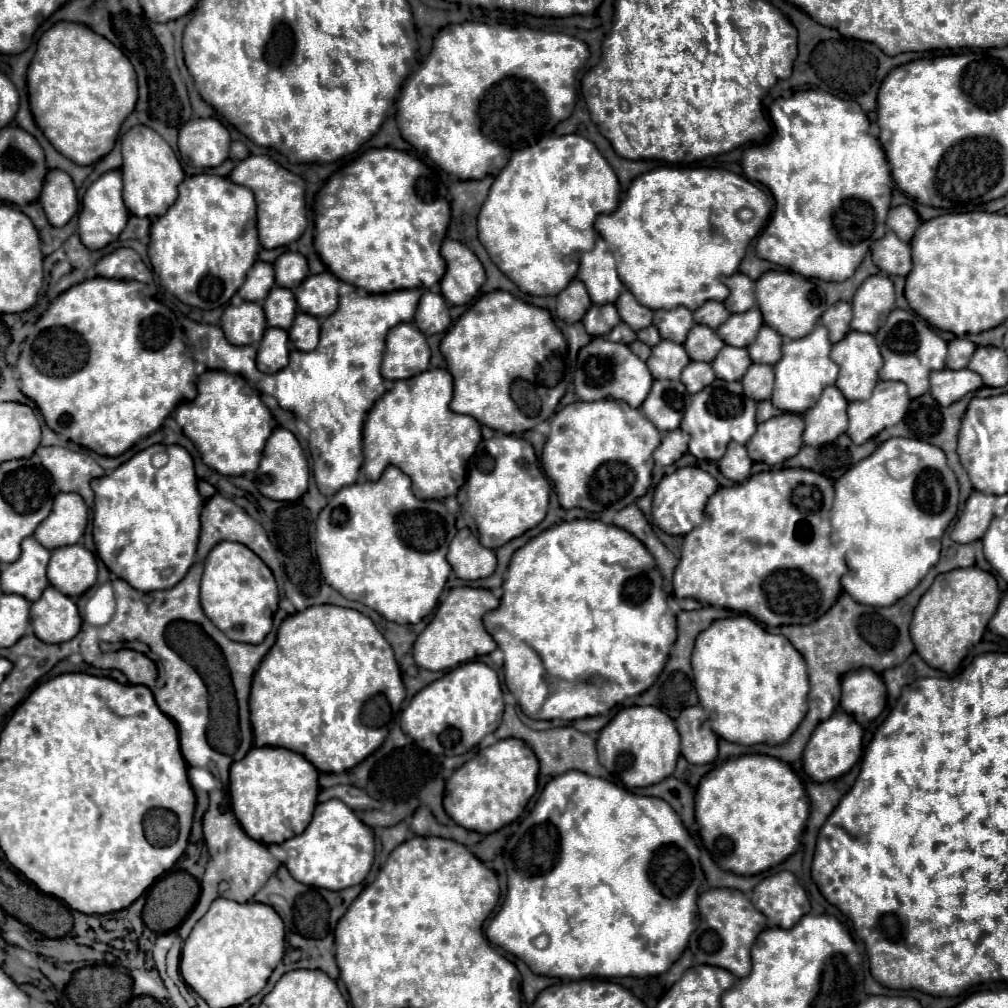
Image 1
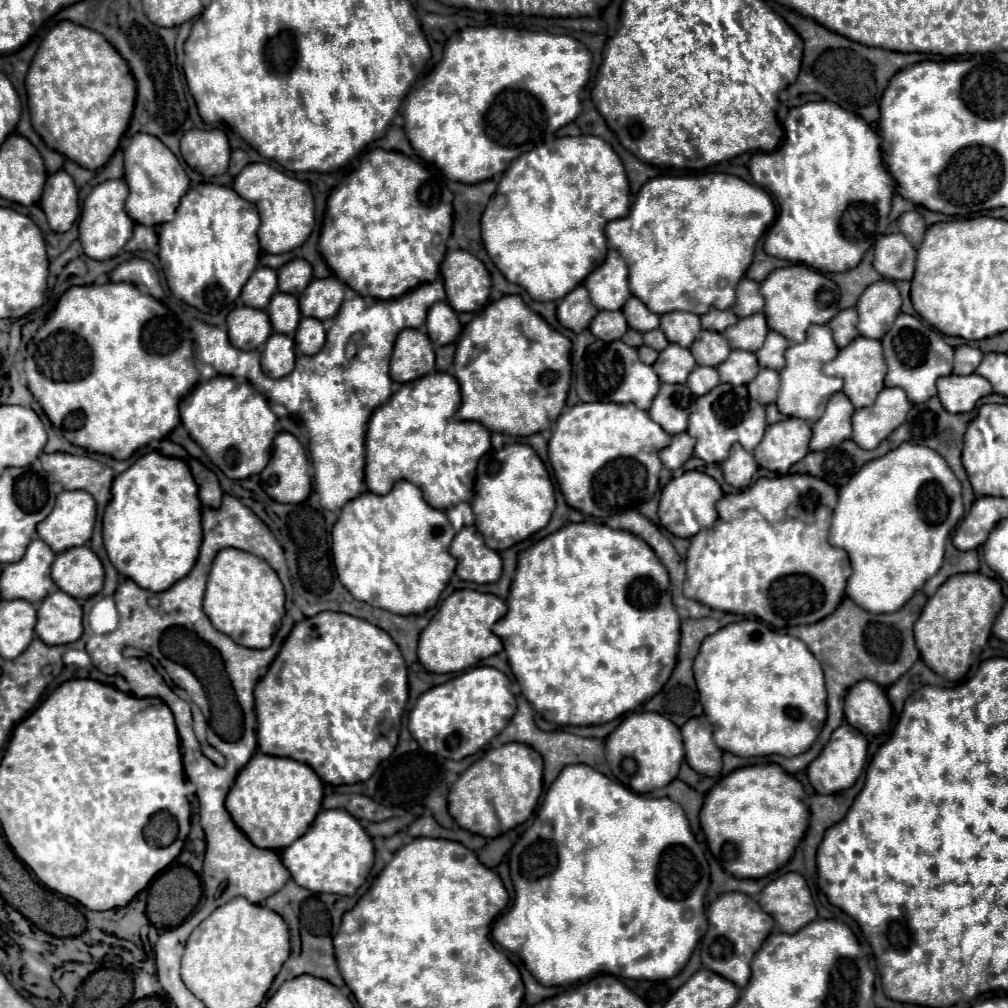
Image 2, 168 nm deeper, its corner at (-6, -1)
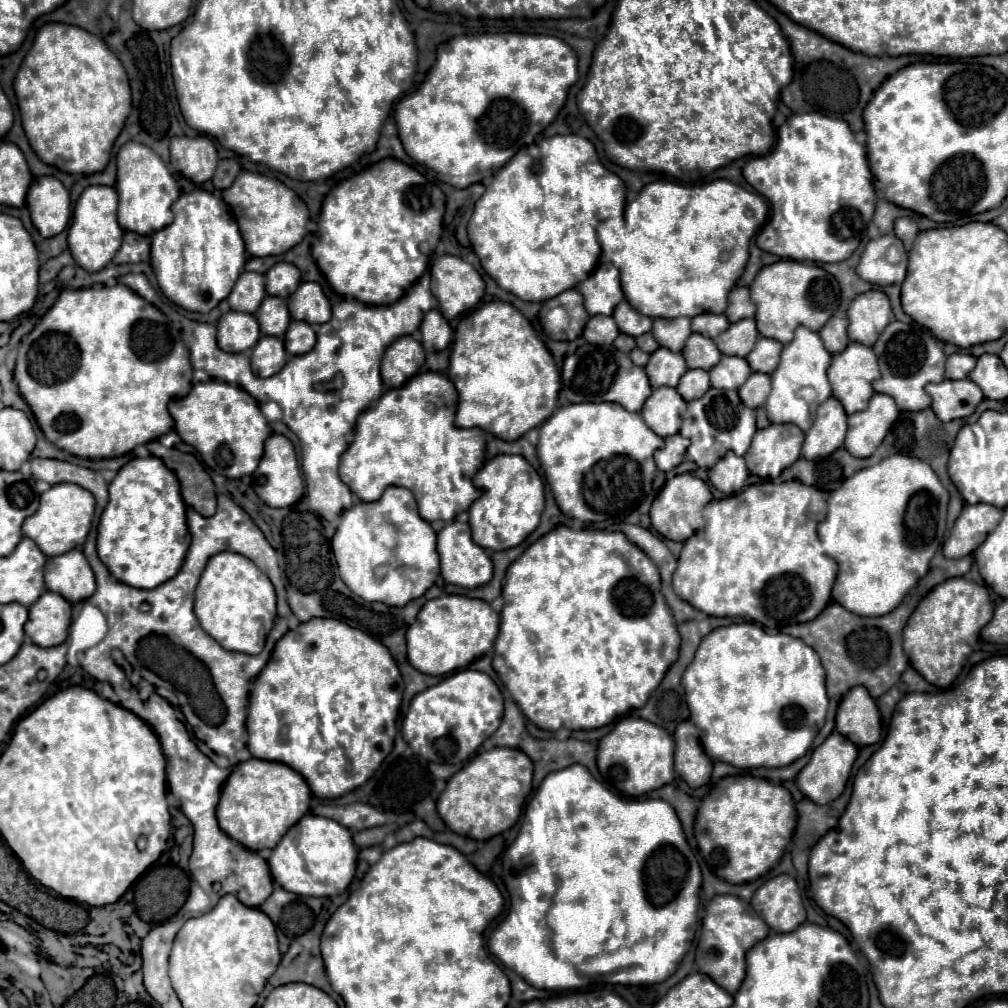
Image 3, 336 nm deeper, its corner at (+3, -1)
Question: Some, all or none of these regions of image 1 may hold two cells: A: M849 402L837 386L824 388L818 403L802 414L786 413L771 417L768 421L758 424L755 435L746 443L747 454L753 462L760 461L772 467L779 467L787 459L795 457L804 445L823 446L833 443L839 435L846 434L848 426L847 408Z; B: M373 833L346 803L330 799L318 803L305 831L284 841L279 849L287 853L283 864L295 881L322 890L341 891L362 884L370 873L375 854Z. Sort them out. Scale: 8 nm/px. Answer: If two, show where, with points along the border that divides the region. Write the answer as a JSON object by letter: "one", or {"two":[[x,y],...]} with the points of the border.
{"A":{"two":[[802,414],[803,430],[801,439],[804,444]]},"B":"one"}

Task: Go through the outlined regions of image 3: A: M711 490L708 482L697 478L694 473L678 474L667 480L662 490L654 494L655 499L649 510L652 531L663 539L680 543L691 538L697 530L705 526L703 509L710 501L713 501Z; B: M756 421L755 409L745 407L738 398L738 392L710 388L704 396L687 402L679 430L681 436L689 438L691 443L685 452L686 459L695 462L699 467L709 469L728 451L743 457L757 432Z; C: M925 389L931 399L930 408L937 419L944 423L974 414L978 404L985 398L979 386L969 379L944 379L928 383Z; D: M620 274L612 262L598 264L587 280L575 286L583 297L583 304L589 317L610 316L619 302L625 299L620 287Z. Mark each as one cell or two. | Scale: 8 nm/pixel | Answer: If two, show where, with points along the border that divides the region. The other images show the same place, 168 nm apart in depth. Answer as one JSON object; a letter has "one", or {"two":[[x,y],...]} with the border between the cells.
{"A":"one","B":"one","C":"one","D":"one"}

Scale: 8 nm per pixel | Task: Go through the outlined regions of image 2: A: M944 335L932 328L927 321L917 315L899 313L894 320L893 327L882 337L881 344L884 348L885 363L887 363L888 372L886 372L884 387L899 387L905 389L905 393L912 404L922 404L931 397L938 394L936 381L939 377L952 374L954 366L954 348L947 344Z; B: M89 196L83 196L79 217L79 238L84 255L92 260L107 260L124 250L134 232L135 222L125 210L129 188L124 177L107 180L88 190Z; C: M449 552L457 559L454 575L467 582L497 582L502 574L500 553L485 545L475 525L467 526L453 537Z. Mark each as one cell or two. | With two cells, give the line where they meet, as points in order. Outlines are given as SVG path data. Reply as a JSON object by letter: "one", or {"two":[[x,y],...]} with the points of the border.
{"A":"one","B":"one","C":"one"}

